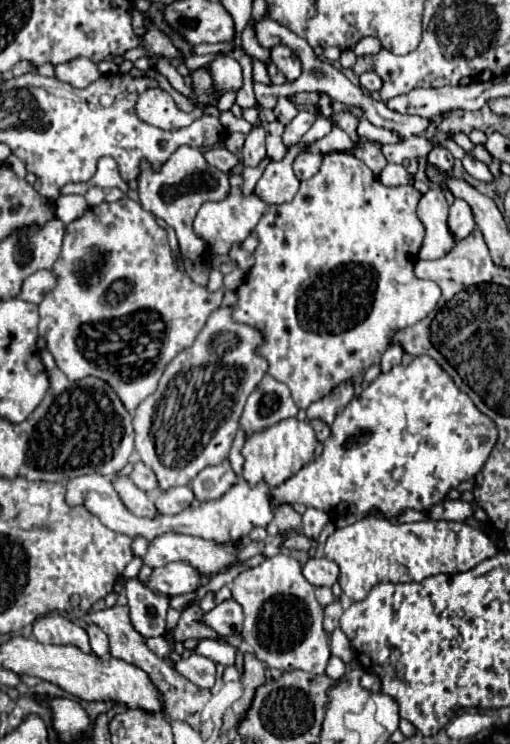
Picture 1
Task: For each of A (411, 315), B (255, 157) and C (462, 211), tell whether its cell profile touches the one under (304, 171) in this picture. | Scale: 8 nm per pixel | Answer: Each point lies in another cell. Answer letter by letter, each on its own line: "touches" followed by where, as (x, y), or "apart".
A: touches (317, 170)
B: apart
C: apart

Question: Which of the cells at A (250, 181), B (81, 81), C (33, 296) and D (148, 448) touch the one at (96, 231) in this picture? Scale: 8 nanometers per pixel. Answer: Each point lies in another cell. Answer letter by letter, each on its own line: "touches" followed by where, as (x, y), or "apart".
A: apart
B: apart
C: touches (51, 288)
D: touches (174, 357)

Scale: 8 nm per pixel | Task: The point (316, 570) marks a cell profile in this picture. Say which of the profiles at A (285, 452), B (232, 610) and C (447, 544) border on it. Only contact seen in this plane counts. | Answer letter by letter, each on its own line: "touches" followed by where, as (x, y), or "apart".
A: apart
B: apart
C: touches (335, 563)

